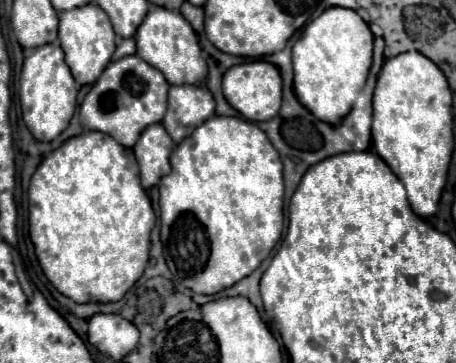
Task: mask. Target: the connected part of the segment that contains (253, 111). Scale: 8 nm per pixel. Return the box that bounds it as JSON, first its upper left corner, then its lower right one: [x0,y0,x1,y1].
[222,61,282,123]

